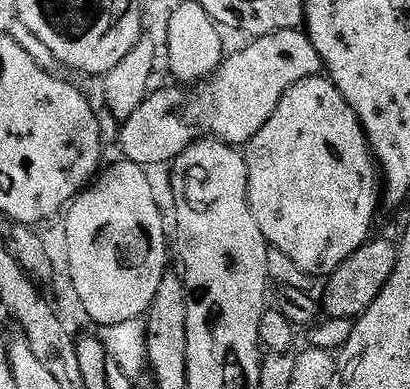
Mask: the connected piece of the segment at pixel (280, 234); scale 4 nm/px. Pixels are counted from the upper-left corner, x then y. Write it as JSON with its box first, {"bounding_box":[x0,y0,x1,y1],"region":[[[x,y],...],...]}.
{"bounding_box":[244,77,380,276],"region":[[[329,77],[300,80],[280,100],[276,112],[244,147],[248,172],[248,200],[267,243],[288,256],[309,276],[329,276],[350,256],[371,241],[370,229],[380,206],[380,171],[362,130],[362,121]]]}

